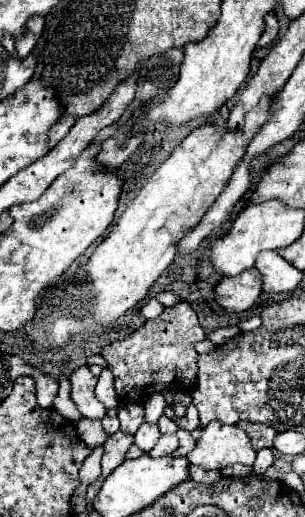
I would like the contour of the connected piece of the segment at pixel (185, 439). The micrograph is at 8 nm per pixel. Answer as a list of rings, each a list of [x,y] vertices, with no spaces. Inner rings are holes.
[[[178,428],[178,438],[180,438],[180,446],[178,446],[178,450],[172,454],[172,456],[186,456],[186,454],[190,454],[194,448],[196,448],[196,438],[194,438],[194,434],[190,432],[190,430],[184,430],[184,428]]]

